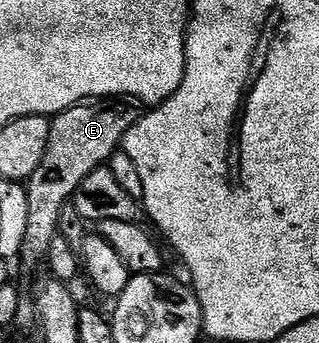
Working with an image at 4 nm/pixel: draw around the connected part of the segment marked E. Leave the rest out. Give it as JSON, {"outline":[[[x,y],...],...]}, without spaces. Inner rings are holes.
{"outline":[[[95,100],[90,104],[72,106],[71,109],[51,118],[49,148],[45,148],[45,157],[41,159],[37,172],[33,172],[33,176],[25,183],[29,196],[29,224],[25,227],[25,244],[21,244],[19,253],[21,262],[27,266],[40,267],[46,263],[49,244],[53,244],[53,240],[59,237],[61,212],[72,201],[78,185],[95,169],[106,167],[110,163],[111,158],[122,147],[125,132],[129,132],[129,128],[133,128],[133,124],[137,124],[137,120],[142,118],[144,113],[144,107],[134,100]]]}

